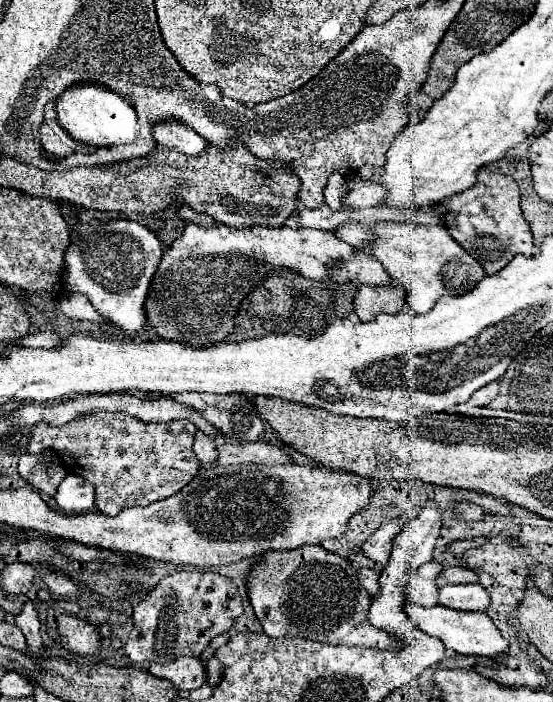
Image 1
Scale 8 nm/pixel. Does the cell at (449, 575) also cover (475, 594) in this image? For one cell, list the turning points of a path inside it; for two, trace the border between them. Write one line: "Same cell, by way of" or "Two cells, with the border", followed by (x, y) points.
Two cells, with the border (438, 589), (441, 589), (443, 588), (443, 586), (448, 585), (479, 583)

